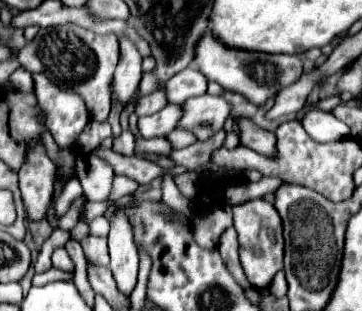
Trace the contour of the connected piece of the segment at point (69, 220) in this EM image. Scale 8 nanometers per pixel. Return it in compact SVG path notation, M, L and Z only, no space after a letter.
M82 195L72 203L67 213L60 218L59 228L70 231L77 225L79 222L79 211L85 201L86 198Z

